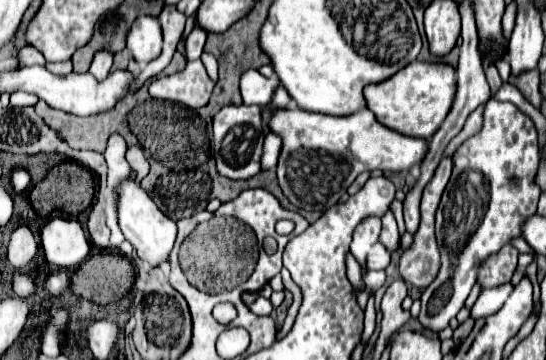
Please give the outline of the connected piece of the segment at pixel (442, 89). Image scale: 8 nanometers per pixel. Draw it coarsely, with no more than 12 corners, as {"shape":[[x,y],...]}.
{"shape":[[413,62],[365,88],[381,124],[433,138],[453,106],[455,68]]}

